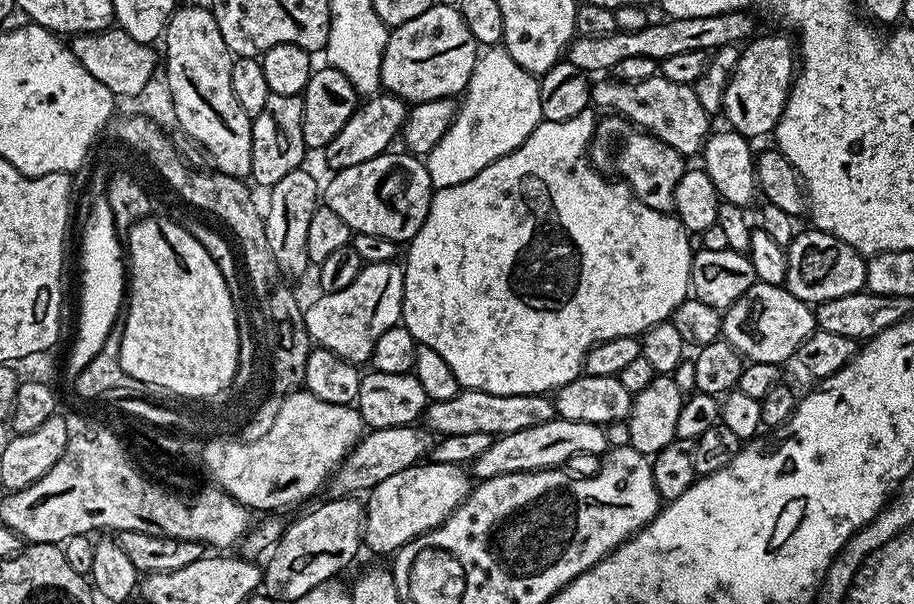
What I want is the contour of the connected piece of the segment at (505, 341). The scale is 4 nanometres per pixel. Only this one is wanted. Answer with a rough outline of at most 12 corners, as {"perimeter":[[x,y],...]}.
{"perimeter":[[541,119],[433,191],[402,327],[552,394],[665,323],[694,247]]}

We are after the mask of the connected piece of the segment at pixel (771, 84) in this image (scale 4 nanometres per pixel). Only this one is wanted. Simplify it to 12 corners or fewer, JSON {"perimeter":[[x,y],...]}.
{"perimeter":[[791,35],[743,45],[725,86],[727,125],[771,135],[798,64]]}

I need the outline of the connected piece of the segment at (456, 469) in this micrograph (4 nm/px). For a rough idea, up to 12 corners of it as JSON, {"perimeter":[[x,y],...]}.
{"perimeter":[[421,462],[367,493],[367,551],[394,554],[434,530],[474,484]]}

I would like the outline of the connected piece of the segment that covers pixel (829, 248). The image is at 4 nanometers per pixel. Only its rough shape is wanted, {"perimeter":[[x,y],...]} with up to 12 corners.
{"perimeter":[[815,226],[786,250],[784,284],[815,306],[861,291],[866,260]]}

